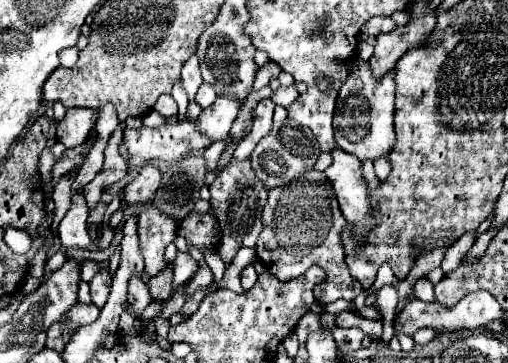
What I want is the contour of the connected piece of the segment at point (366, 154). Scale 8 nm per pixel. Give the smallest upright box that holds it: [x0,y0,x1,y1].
[333,57,395,159]

